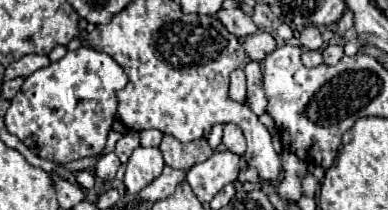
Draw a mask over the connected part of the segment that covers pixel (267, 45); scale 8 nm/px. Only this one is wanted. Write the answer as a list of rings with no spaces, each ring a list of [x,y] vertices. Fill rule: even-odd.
[[[258,31],[254,35],[244,37],[242,47],[252,61],[262,61],[266,55],[270,55],[270,51],[276,49],[276,39],[268,31]]]

